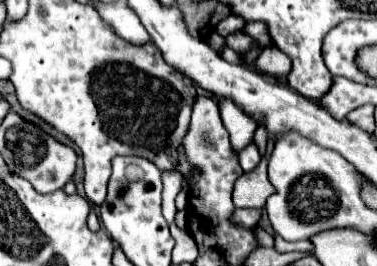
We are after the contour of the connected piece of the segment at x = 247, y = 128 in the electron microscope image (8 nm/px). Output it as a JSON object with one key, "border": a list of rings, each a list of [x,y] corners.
{"border":[[[217,100],[217,102],[221,108],[223,124],[231,136],[231,148],[235,154],[239,154],[245,146],[249,146],[253,142],[257,124],[253,124],[253,120],[249,120],[249,116],[245,116],[245,112],[241,112],[239,108],[233,108],[233,104],[229,104],[229,100]]]}

